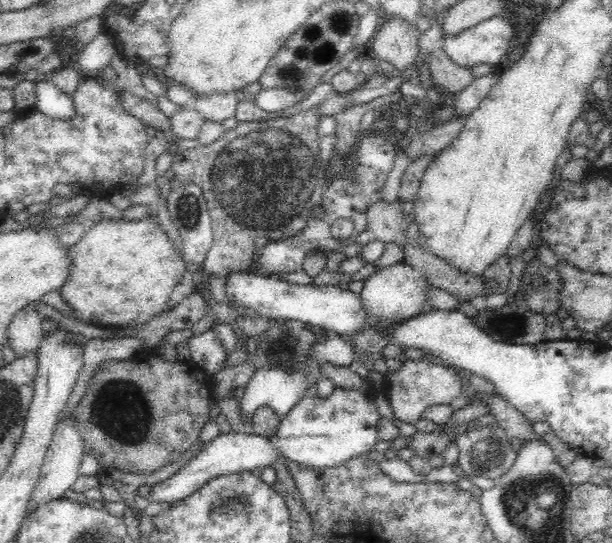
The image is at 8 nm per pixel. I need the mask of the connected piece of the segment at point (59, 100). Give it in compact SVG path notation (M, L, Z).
M49 78L37 79L36 82L35 109L62 122L75 117L76 107L70 95L57 88Z

